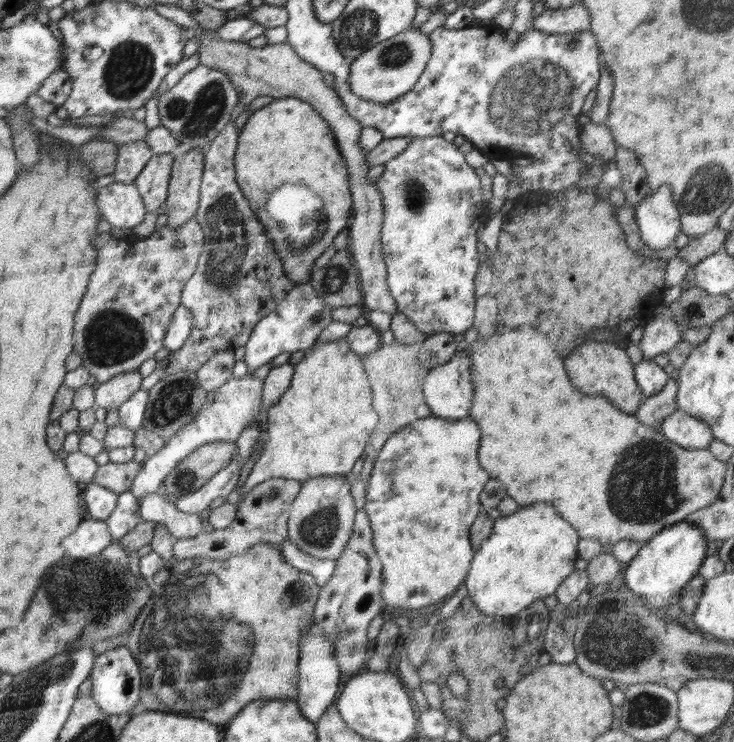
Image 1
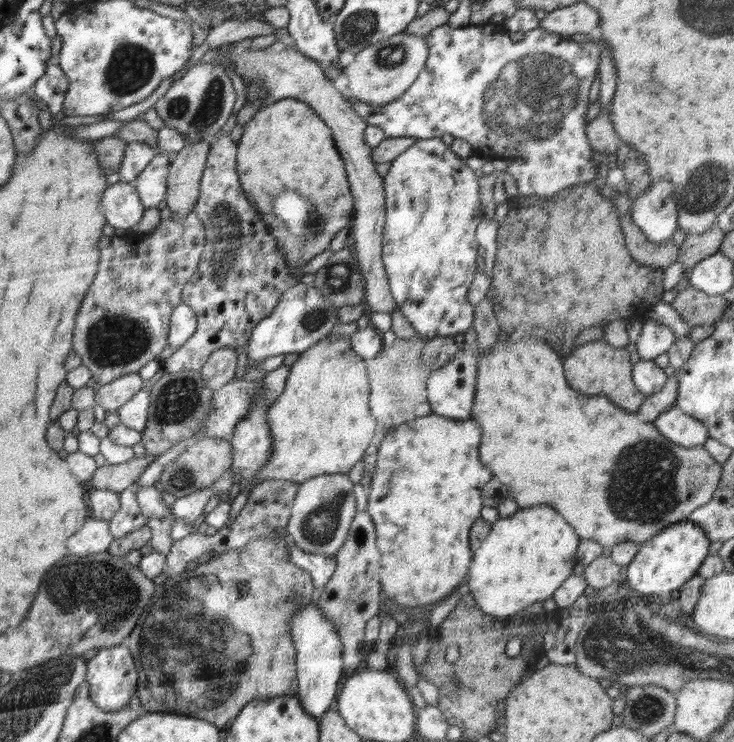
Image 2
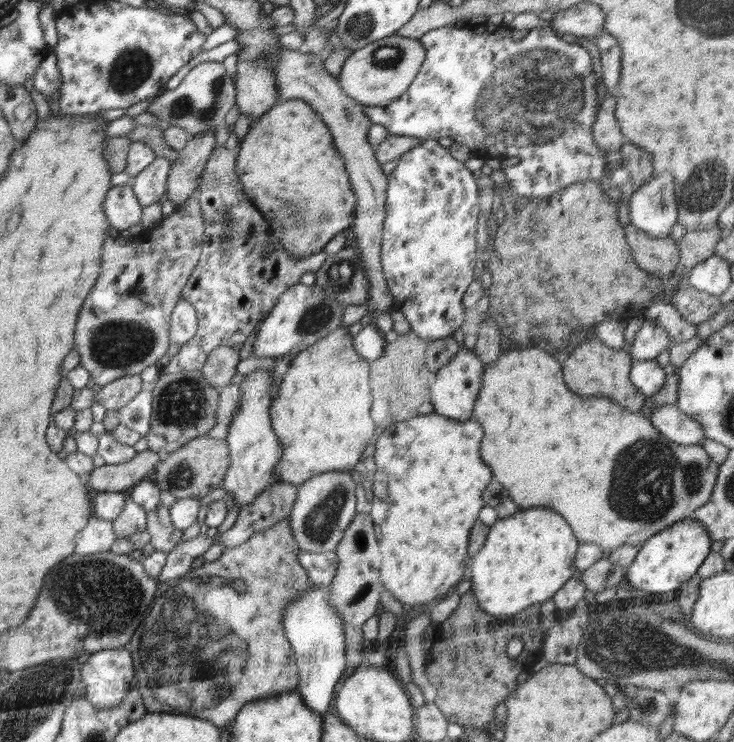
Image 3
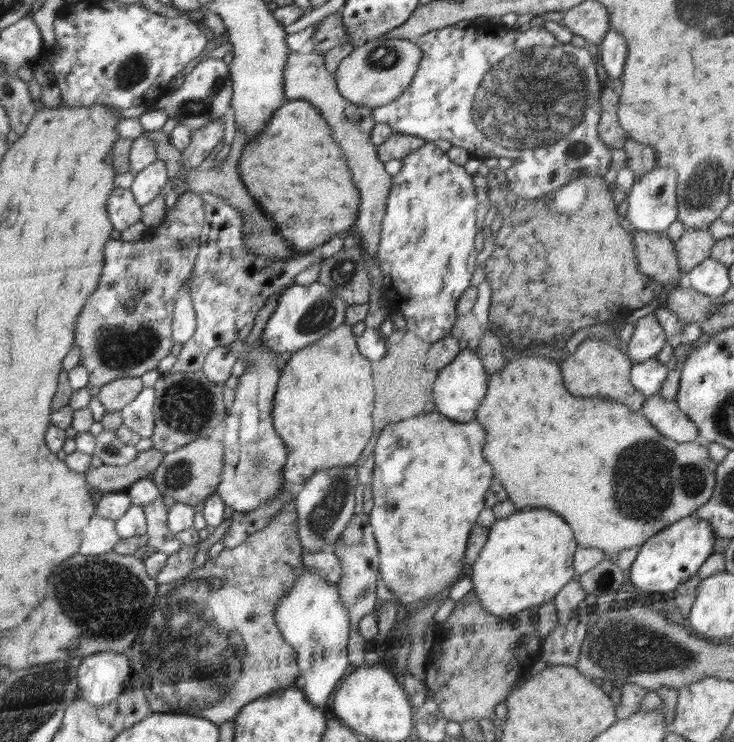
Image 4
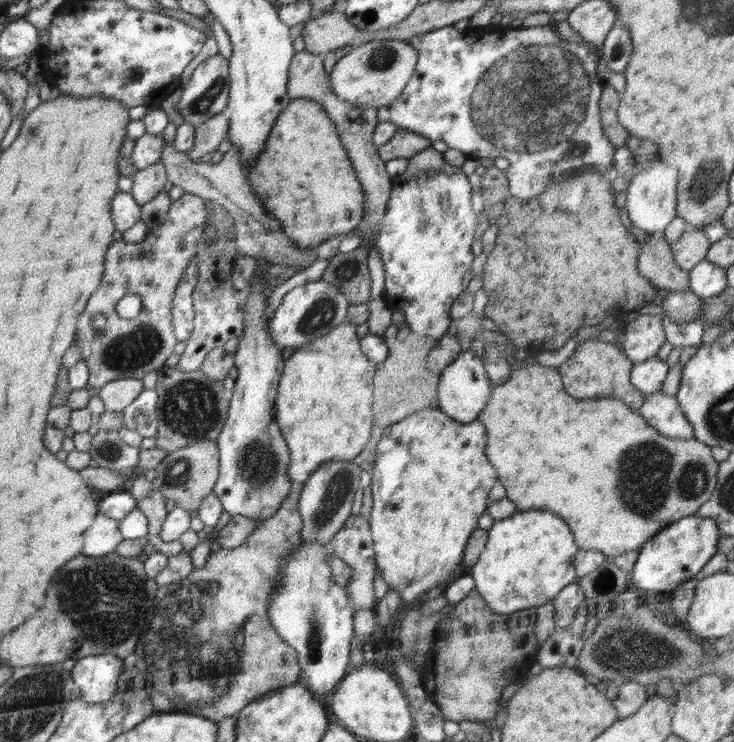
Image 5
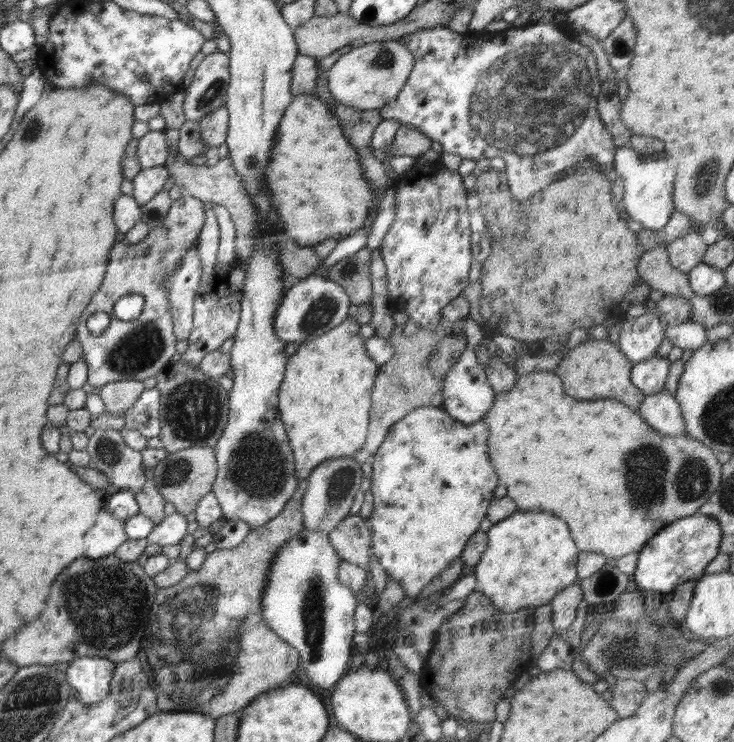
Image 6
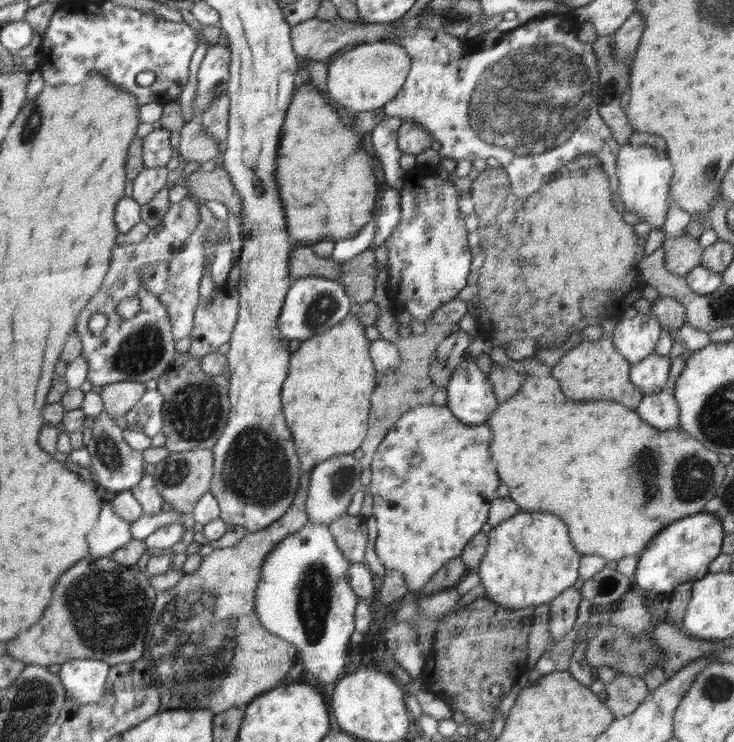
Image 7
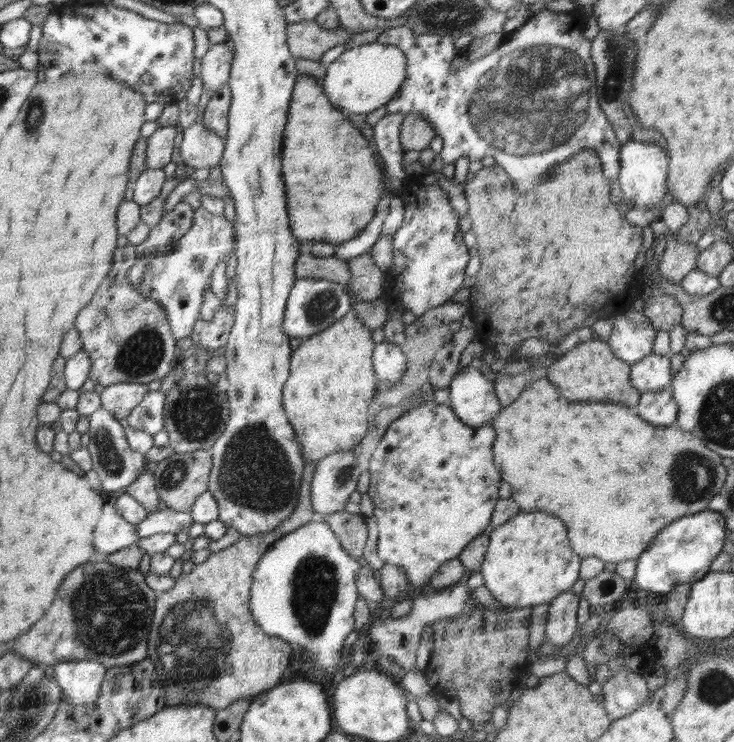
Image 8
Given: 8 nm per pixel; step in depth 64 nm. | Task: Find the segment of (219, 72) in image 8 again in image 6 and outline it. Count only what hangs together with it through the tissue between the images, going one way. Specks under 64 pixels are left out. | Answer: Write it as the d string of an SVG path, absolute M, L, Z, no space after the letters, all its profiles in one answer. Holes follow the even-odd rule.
M217 49L206 55L195 70L194 80L184 95L185 120L200 121L225 104L229 79L228 53Z

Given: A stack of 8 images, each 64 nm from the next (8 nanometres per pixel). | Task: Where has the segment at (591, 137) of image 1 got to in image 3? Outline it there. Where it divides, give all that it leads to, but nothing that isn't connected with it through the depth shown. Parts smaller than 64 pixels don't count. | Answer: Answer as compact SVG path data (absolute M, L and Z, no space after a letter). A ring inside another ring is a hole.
M606 96L601 102L598 116L592 123L592 138L596 146L600 146L604 151L618 151L625 143L624 136L620 134L620 128L616 126L614 118L614 96Z

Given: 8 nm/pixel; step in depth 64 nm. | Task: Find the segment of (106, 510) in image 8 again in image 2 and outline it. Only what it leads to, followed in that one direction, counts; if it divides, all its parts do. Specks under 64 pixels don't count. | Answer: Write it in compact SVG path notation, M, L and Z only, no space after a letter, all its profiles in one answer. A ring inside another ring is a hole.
M90 516L84 526L66 540L66 546L72 554L86 556L108 551L113 540L108 521Z

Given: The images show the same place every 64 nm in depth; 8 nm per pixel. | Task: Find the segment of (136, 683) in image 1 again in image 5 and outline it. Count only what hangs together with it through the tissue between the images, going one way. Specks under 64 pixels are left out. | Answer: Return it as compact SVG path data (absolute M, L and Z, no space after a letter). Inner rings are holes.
M112 654L90 655L77 660L70 672L76 686L77 699L101 704L115 696L115 680L124 668L125 660Z

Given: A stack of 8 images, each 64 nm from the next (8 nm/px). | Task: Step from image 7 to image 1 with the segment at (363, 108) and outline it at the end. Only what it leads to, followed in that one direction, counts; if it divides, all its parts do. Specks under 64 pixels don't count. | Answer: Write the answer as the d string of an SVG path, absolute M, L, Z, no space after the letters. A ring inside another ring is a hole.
M410 28L355 58L350 66L349 86L352 93L372 102L387 104L406 94L419 82L432 52L432 43L427 34Z

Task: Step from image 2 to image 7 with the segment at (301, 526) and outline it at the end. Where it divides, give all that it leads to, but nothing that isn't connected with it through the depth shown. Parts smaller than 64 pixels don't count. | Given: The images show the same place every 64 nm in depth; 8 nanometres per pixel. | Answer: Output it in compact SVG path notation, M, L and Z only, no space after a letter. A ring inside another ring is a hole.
M336 454L326 458L310 471L308 497L306 497L306 514L310 524L329 526L336 518L346 514L354 493L362 488L360 475L364 464L353 454Z

